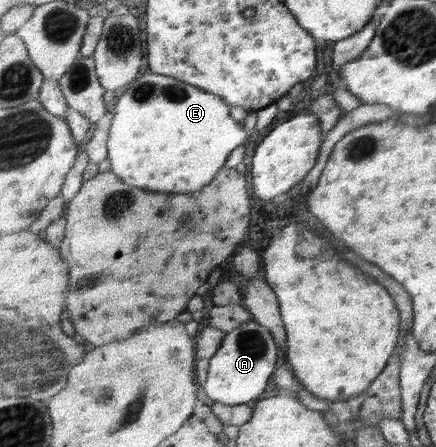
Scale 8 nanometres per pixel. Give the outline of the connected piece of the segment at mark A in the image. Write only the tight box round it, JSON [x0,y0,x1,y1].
[203,320,278,406]

